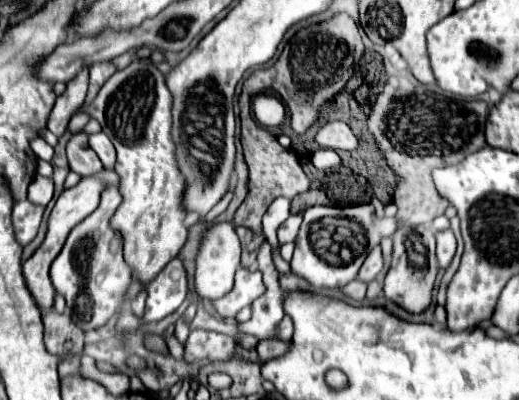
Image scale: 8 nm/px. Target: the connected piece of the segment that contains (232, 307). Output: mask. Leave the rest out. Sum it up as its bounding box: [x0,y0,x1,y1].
[213,267,265,317]

